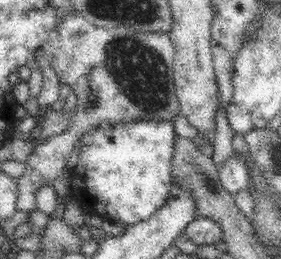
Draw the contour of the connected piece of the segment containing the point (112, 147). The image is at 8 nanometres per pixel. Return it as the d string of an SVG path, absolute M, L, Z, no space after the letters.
M139 120L125 126L99 126L82 138L79 162L69 173L70 198L75 204L89 206L89 214L95 215L98 222L118 221L128 226L147 222L168 201L172 192L173 179L171 162L174 154L176 134L171 122Z

